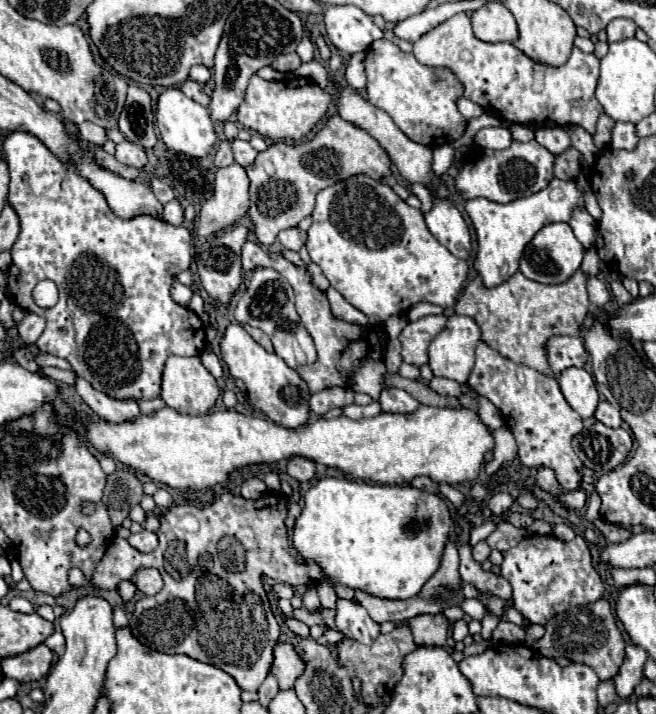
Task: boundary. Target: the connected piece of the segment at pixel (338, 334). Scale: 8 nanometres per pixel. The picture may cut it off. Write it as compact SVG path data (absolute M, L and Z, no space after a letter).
M246 241L243 245L241 261L244 271L249 271L249 268L254 270L256 266L268 266L268 268L274 268L276 272L280 272L290 282L290 286L292 286L292 290L296 294L296 310L298 310L306 330L314 338L314 344L316 344L316 350L318 350L318 360L312 366L298 368L298 374L306 380L310 392L320 392L320 390L330 388L330 386L352 386L352 372L354 372L354 368L358 368L358 364L364 358L370 358L370 356L374 356L376 360L384 358L384 348L378 344L378 330L376 328L368 328L364 332L356 324L348 324L344 320L334 318L332 312L330 312L330 306L328 306L328 300L326 300L324 292L320 292L318 288L312 286L312 280L310 280L306 270L296 268L294 264L290 264L282 256L270 258L266 252L260 251L257 244L252 241Z

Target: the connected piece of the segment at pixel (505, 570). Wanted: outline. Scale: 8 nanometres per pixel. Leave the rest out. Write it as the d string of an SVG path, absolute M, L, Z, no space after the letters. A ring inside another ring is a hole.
M526 536L502 556L502 578L512 584L514 608L520 610L528 624L546 624L570 606L596 602L604 594L602 580L592 566L590 550L582 536L572 542L562 542L556 536Z

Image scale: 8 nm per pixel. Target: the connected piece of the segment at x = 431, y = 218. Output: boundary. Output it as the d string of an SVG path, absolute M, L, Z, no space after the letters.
M434 198L434 208L424 218L426 218L428 230L442 246L446 246L456 258L462 258L462 260L470 258L470 250L472 250L470 230L462 214L452 202Z

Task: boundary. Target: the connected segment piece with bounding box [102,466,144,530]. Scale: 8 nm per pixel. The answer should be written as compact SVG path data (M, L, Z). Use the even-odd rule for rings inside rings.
M118 466L118 470L108 476L102 502L108 508L108 514L116 530L128 516L130 508L140 504L142 496L144 496L144 484L134 472L130 472L130 468Z

